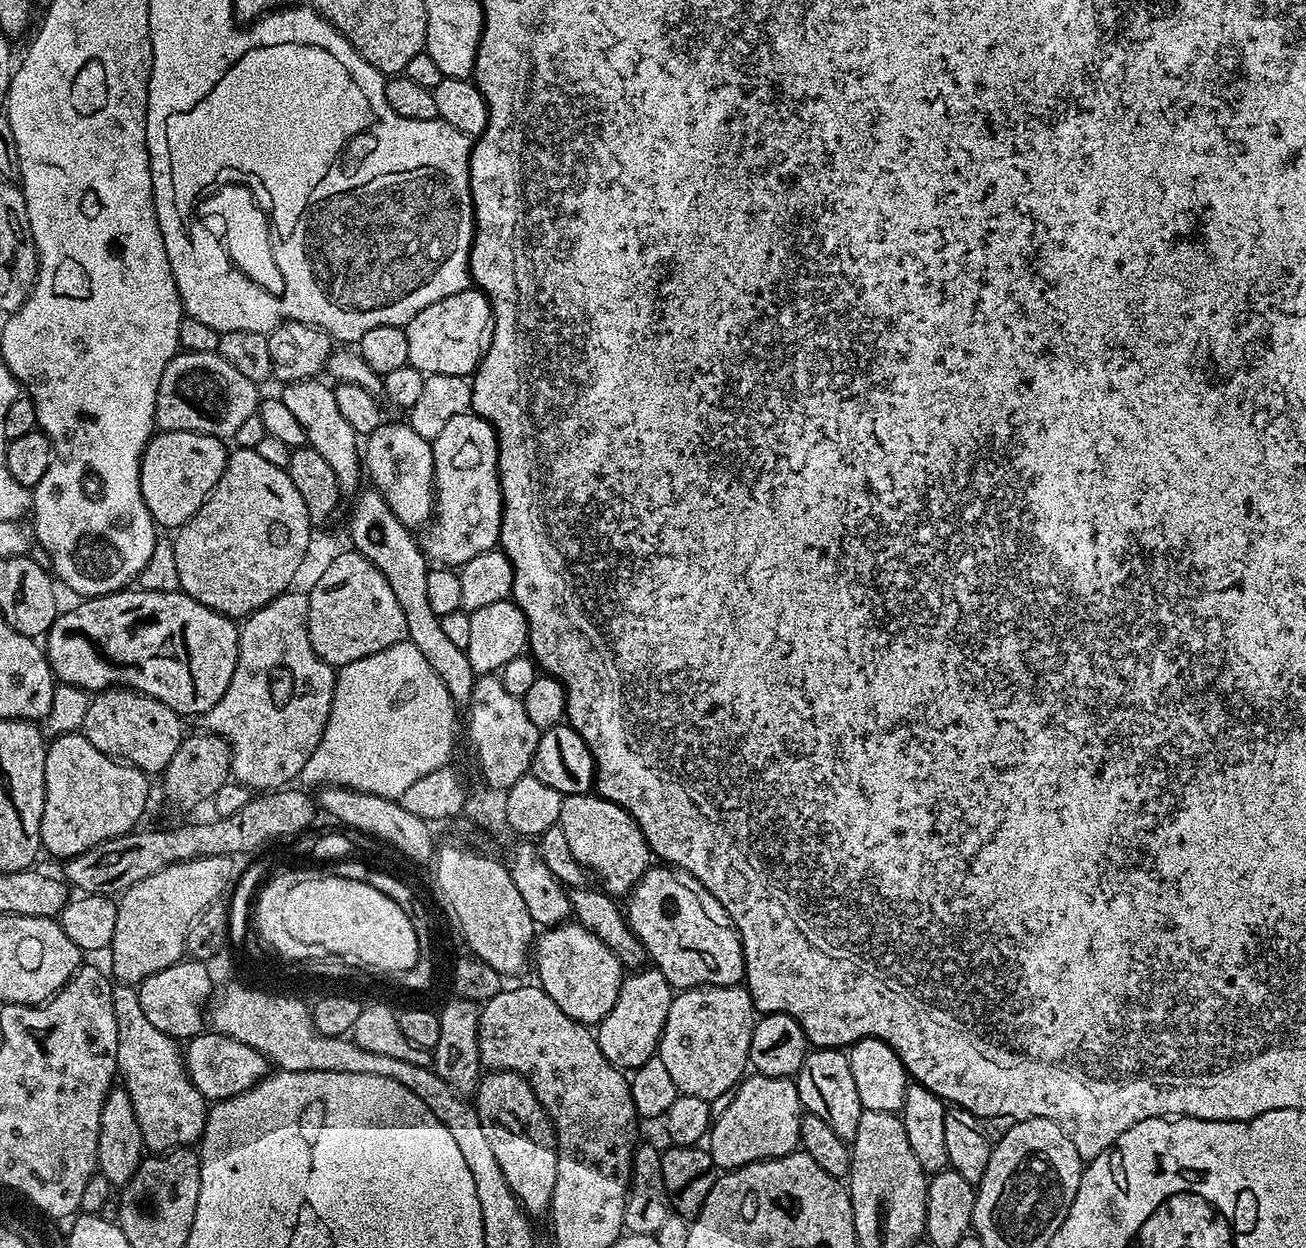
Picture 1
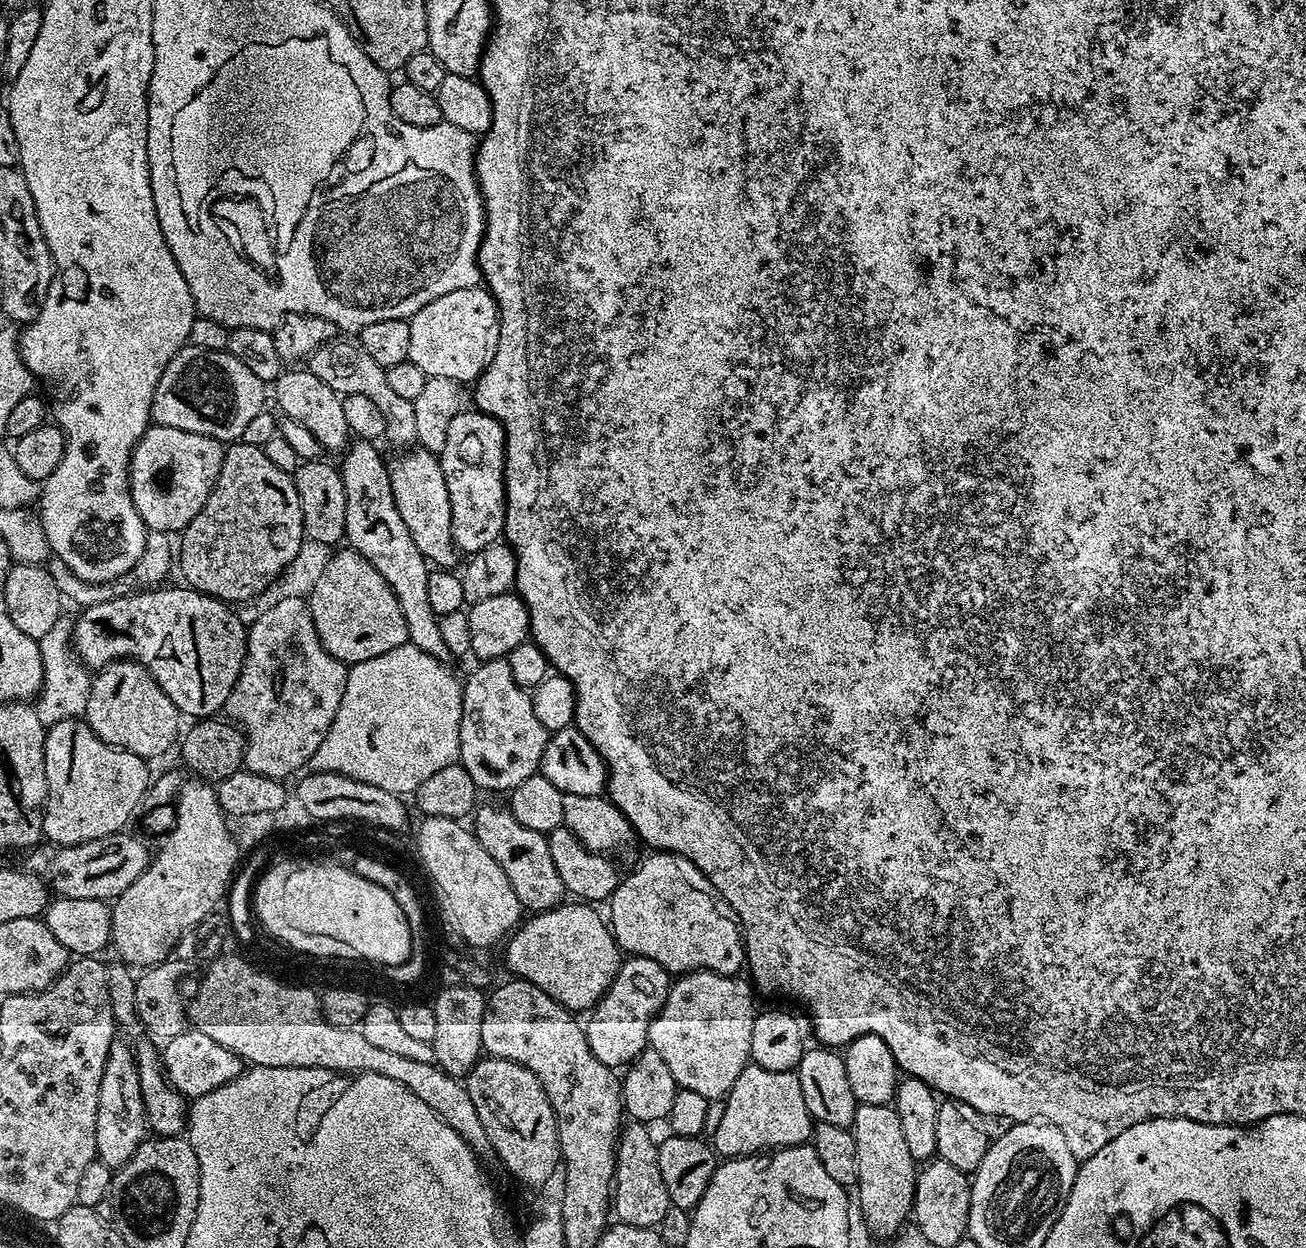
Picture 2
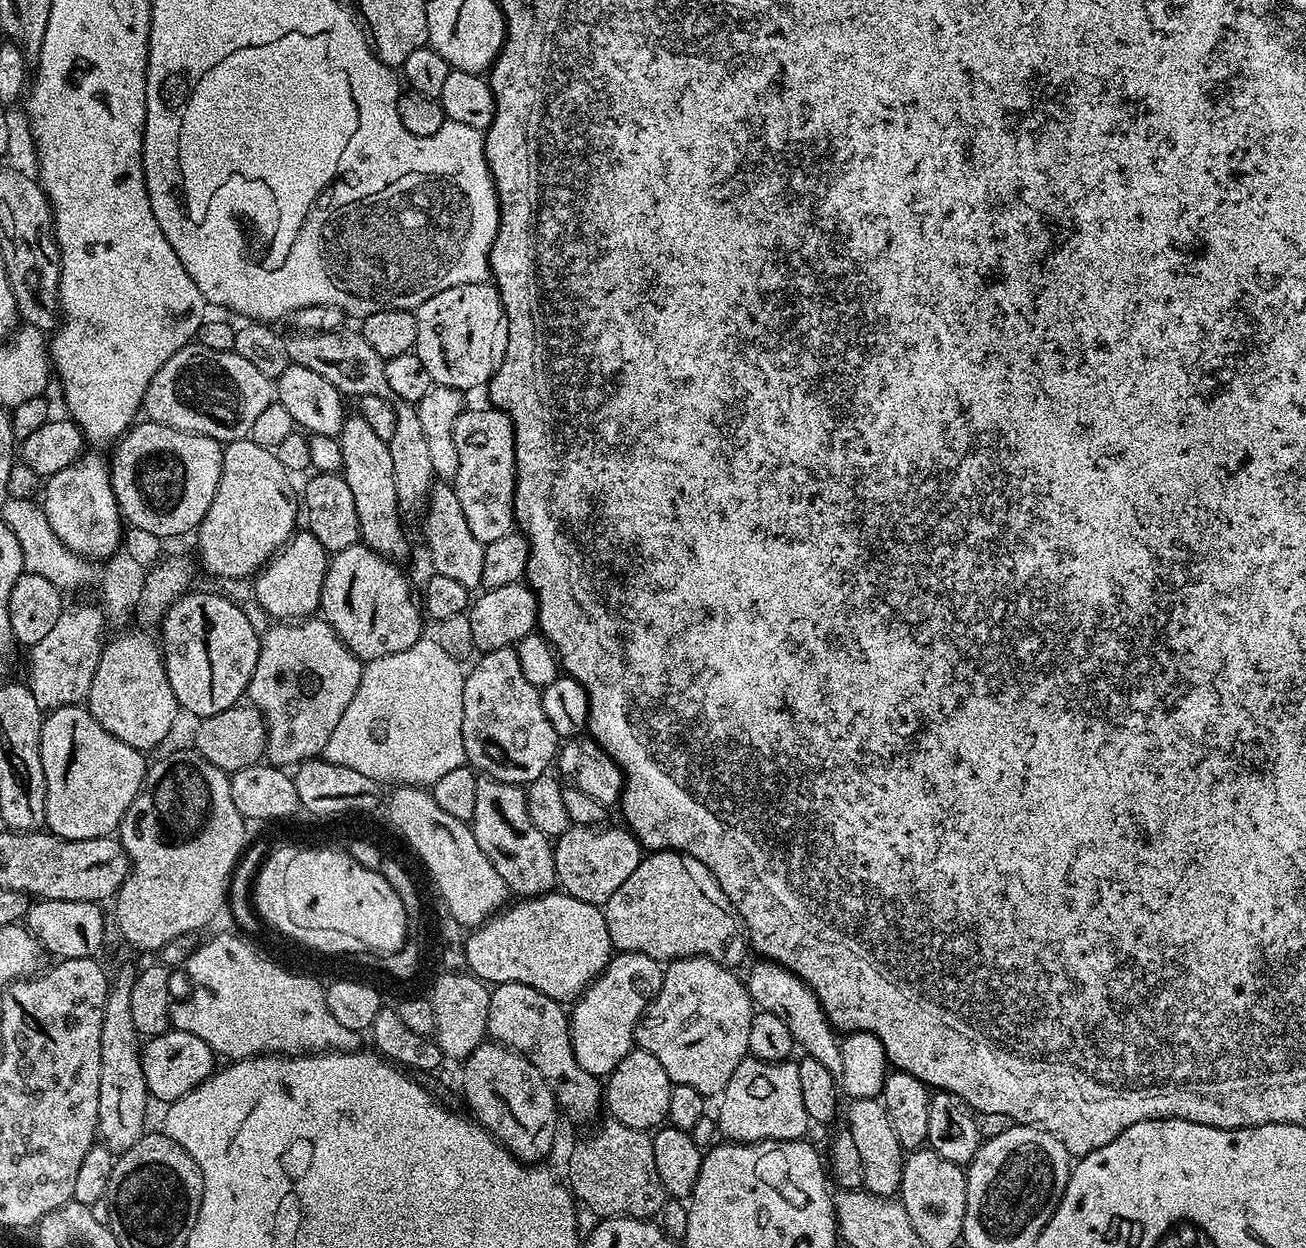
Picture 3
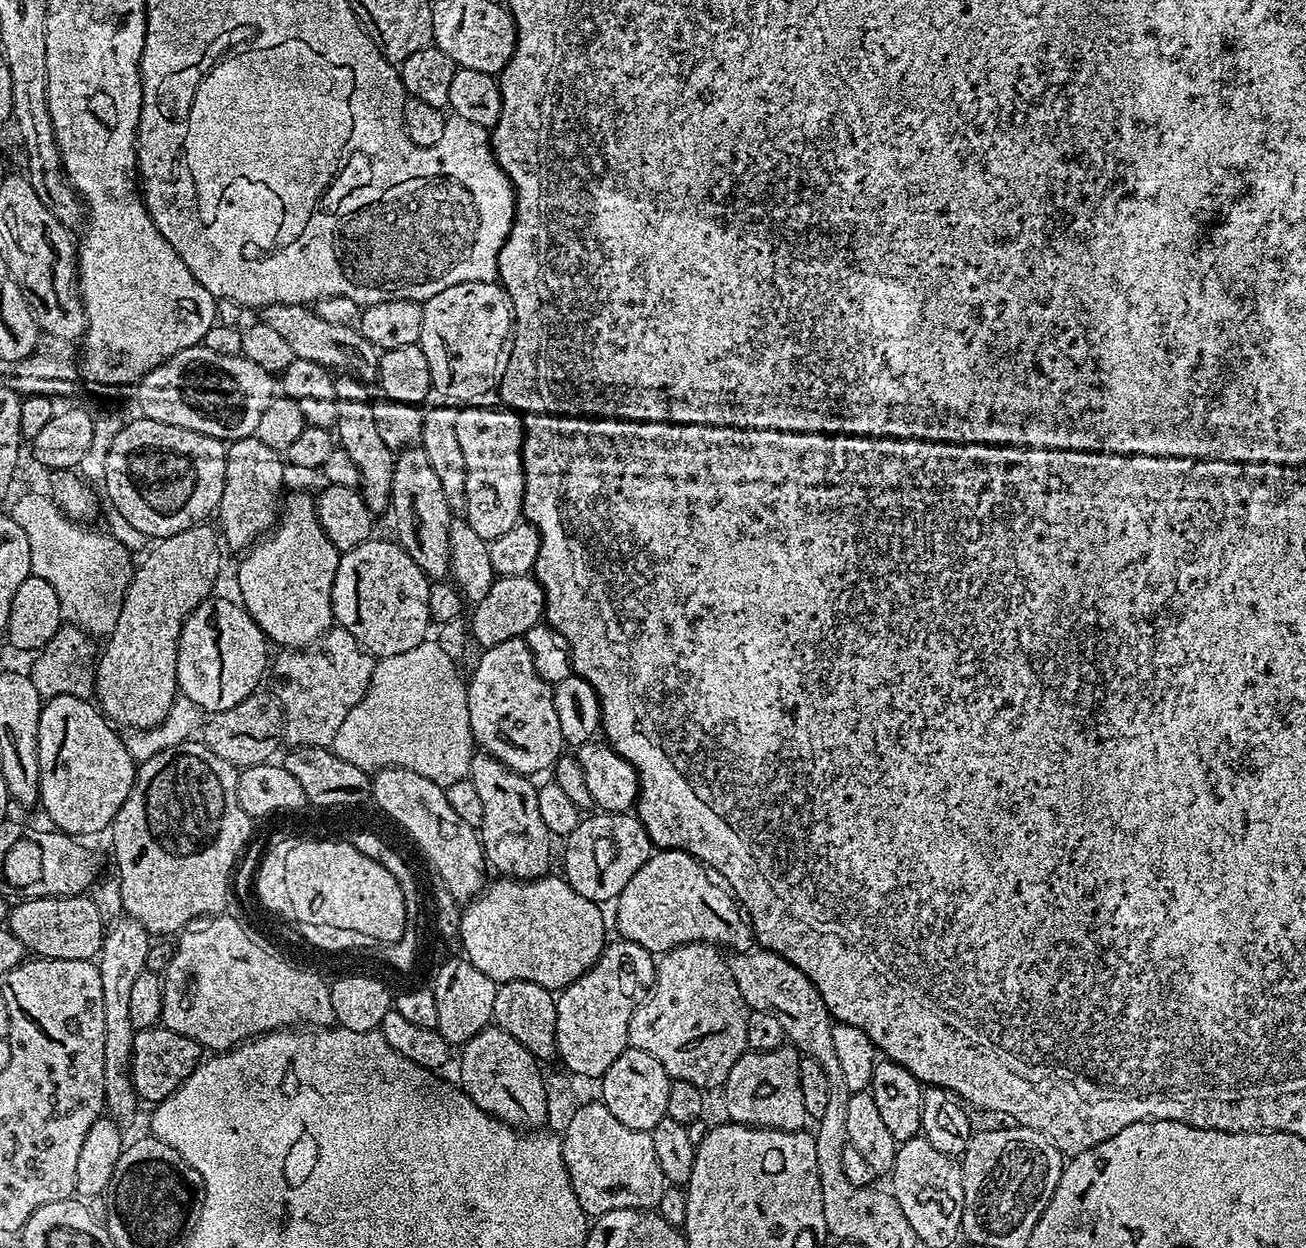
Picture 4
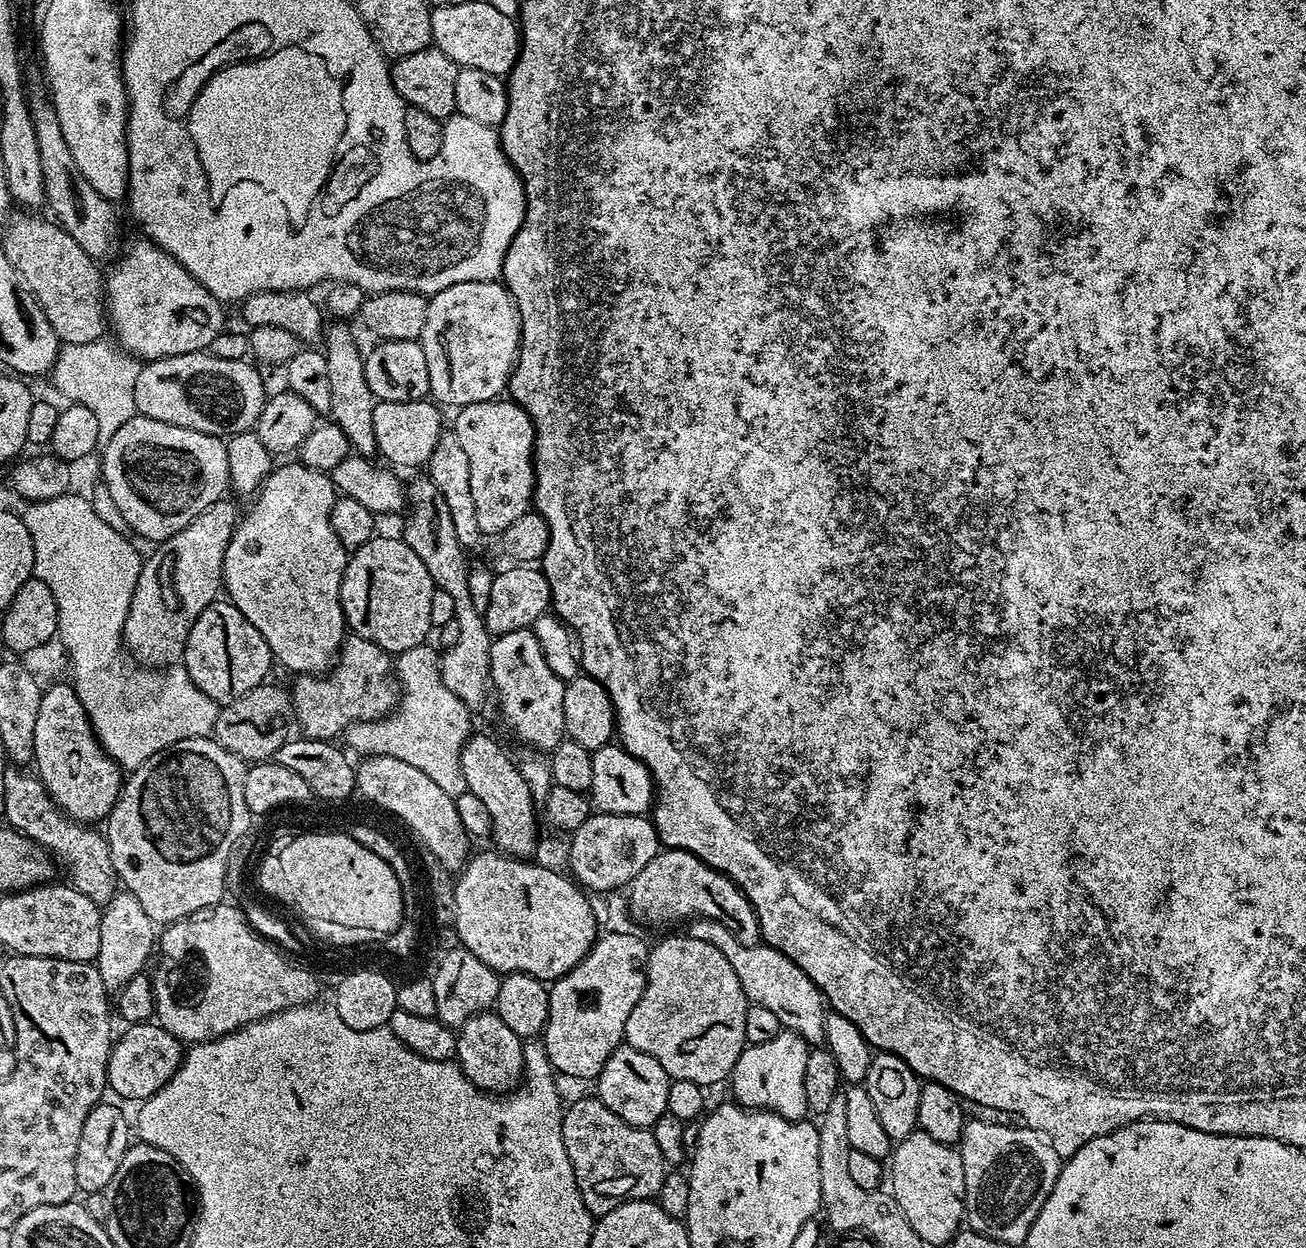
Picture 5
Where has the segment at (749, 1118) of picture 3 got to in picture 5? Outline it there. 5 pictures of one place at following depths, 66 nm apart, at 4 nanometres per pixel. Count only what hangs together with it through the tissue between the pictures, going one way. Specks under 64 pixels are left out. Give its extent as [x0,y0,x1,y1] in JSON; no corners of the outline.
[730,1030,810,1120]

